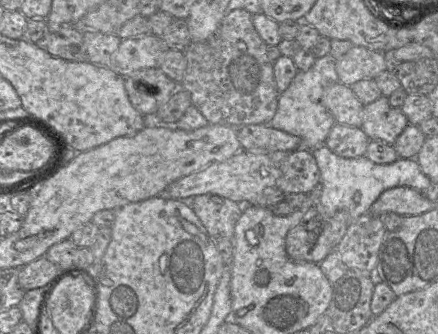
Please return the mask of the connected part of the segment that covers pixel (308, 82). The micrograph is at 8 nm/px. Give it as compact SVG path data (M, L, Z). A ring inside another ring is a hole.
M330 55L316 58L313 66L299 72L286 90L279 94L278 107L269 125L272 128L298 136L302 139L302 147L309 150L325 145L326 138L336 124L334 117L322 104L322 94L328 85L339 82L336 72L336 60Z

